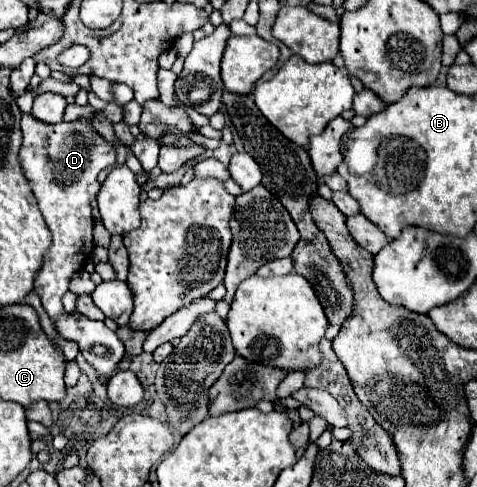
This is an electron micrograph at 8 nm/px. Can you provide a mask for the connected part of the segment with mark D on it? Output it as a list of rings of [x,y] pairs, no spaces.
[[[29,113],[21,119],[23,145],[19,151],[19,163],[29,181],[33,195],[37,199],[39,211],[51,231],[51,247],[43,255],[43,265],[35,277],[35,291],[51,319],[63,311],[61,297],[69,291],[71,275],[81,271],[93,251],[93,217],[89,201],[97,197],[99,183],[97,175],[109,165],[115,165],[115,147],[105,141],[89,119],[79,119],[75,123],[37,123]]]

